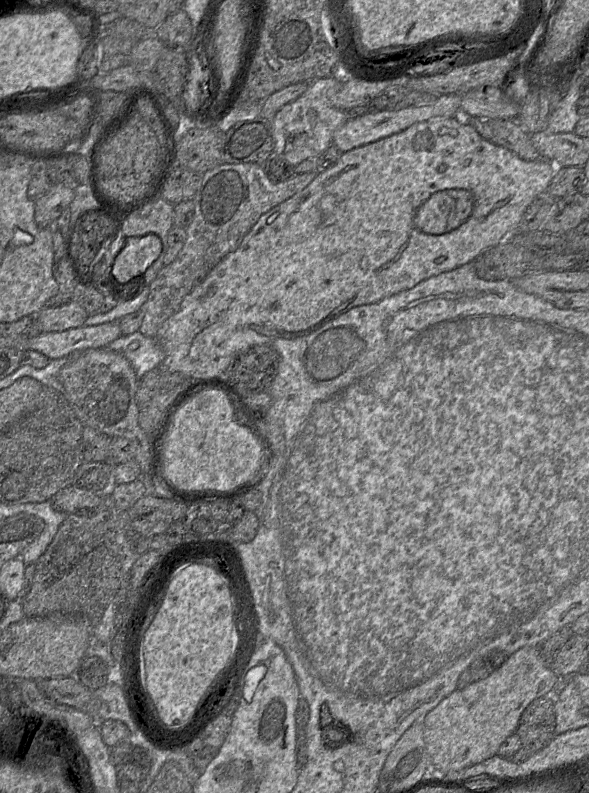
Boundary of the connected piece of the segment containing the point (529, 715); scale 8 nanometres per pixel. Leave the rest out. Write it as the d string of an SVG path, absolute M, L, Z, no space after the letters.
M553 695L533 700L523 711L515 733L531 755L545 748L554 738L556 718Z

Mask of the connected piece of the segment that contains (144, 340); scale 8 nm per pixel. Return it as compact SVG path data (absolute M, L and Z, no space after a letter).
M139 331L129 335L121 335L112 341L107 348L123 353L138 378L162 365L165 359L165 353L155 338L148 338Z

